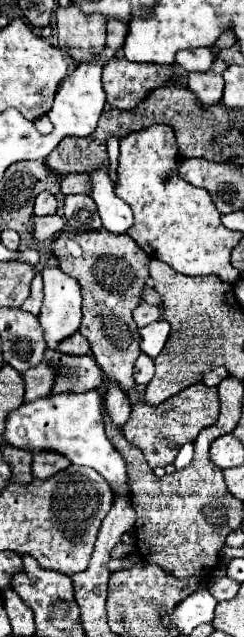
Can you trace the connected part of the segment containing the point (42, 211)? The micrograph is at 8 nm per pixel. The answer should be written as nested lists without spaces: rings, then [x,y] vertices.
[[[43,191],[35,199],[35,215],[53,215],[57,213],[57,199],[49,193]]]

